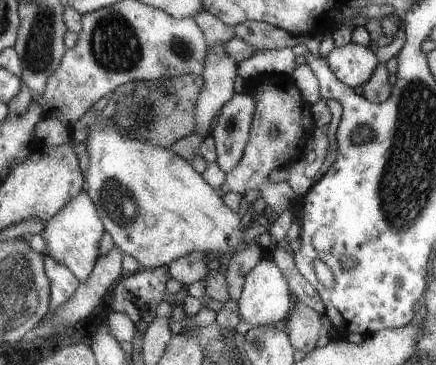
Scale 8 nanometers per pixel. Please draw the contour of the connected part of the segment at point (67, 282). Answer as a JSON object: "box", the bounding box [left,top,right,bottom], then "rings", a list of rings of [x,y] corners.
{"box":[45,257,81,316],"rings":[[[45,257],[45,271],[51,282],[51,301],[49,304],[51,316],[53,310],[71,298],[81,283],[70,269],[52,257]]]}

